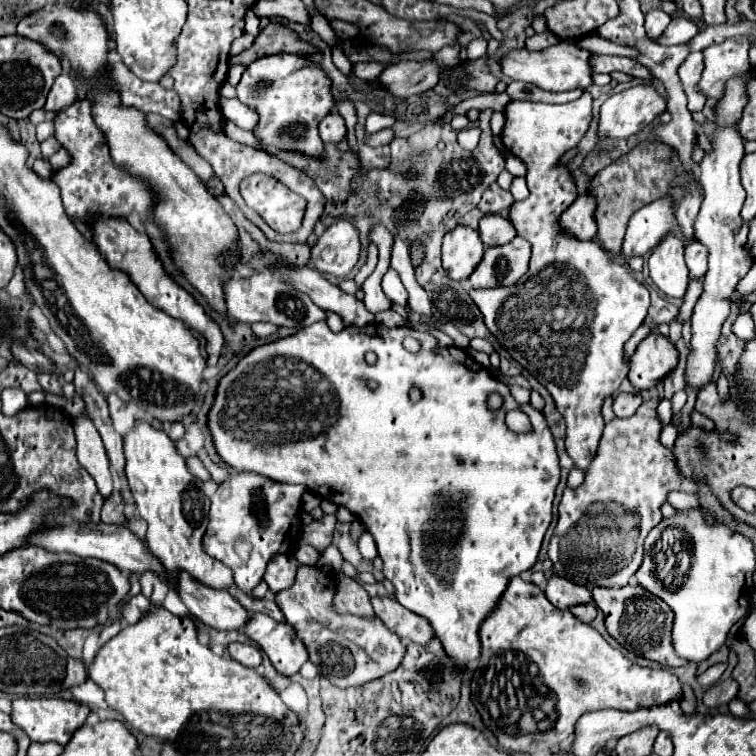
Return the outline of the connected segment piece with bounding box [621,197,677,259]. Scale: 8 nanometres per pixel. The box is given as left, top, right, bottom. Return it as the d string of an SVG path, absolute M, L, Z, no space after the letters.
M667 197L649 203L641 211L637 211L629 221L621 247L623 257L645 257L675 227L675 207L671 207Z

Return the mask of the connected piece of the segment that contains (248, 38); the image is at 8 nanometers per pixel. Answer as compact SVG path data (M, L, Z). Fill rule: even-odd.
M244 33L241 37L235 39L231 45L231 49L229 51L230 57L238 55L244 50L250 48L254 42L254 36Z

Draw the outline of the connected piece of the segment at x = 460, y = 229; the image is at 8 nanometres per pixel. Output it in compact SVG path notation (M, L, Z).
M457 225L443 237L441 261L453 281L465 281L483 259L483 253L485 245L481 243L479 233L471 227Z

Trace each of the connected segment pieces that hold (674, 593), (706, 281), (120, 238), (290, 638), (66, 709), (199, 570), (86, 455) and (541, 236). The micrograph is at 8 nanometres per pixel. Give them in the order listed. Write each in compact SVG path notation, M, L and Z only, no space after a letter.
M677 509L673 517L661 519L661 523L653 527L653 531L649 531L645 539L643 563L637 569L635 577L637 583L645 587L645 591L657 595L671 607L675 615L673 651L691 663L701 663L725 643L729 629L749 611L749 603L753 597L753 573L755 547L749 537L733 531L717 515L713 515L713 523L707 523L703 509Z
M731 79L725 95L717 103L717 131L711 137L713 151L705 153L701 163L701 185L705 189L701 211L695 221L695 237L709 251L709 269L703 277L703 293L691 315L691 347L685 367L685 385L695 393L701 387L713 383L713 371L717 365L717 339L721 337L721 325L731 313L731 297L737 283L747 275L753 261L745 251L747 223L741 219L741 207L745 201L745 189L741 187L739 163L743 159L743 139L737 129L741 111L747 105L747 87L743 79Z
M103 219L103 221L97 221L95 227L93 227L93 235L95 235L93 241L95 241L95 245L99 247L99 251L101 251L101 255L105 257L105 261L107 261L113 269L125 271L125 273L131 277L131 281L137 285L137 289L145 295L145 299L147 299L153 307L165 311L165 313L171 315L173 319L179 319L179 321L187 323L189 329L199 331L199 333L207 339L207 365L209 365L209 367L217 365L217 359L219 359L221 349L223 349L223 343L225 343L219 325L205 313L205 309L193 299L193 295L187 293L187 291L173 279L173 275L169 275L169 273L165 271L165 267L163 267L161 259L157 257L153 245L151 245L151 241L149 241L149 237L147 237L145 233L141 235L139 231L135 231L125 219L123 219L123 221L121 221L121 219Z
M257 613L247 623L245 635L269 655L273 667L285 677L295 675L309 661L309 653L289 623L277 623L269 615Z
M19 697L11 701L11 719L13 723L23 729L31 741L55 741L59 745L67 745L73 733L85 723L89 715L89 707L81 705L77 701L57 699L57 697L41 697L41 699L29 699Z
M137 421L133 431L125 435L125 459L127 459L127 481L133 493L141 519L147 521L145 541L151 553L159 559L167 573L167 583L175 585L181 571L189 573L199 583L213 589L231 589L233 573L221 561L205 555L201 537L207 529L209 497L203 493L203 481L193 477L185 465L185 457L175 451L173 441L165 431L153 429L145 421Z
M87 415L73 419L73 427L77 437L77 459L87 469L87 473L95 479L101 497L109 499L109 495L113 493L113 479L99 431L95 429L93 421Z
M585 91L577 101L571 101L571 103L565 103L565 105L543 105L543 103L533 103L533 101L511 101L511 103L505 107L505 117L507 117L507 121L505 121L505 127L503 127L503 133L501 133L501 141L503 141L505 149L507 149L511 155L519 157L519 159L527 165L527 175L525 179L527 180L527 187L529 191L531 191L531 195L529 195L525 201L513 203L513 207L511 207L511 211L509 211L509 219L511 219L513 227L517 229L517 235L523 237L523 239L527 239L527 241L531 243L531 247L533 247L531 265L529 265L529 271L527 271L527 273L519 279L519 283L515 283L513 287L471 289L469 295L471 295L471 299L477 303L477 307L481 309L481 313L483 313L483 317L485 317L485 325L487 325L487 329L495 335L495 339L499 341L499 345L505 347L505 351L507 351L517 363L521 363L521 365L523 365L523 367L525 367L525 369L527 369L527 371L529 371L529 373L531 373L531 375L533 375L533 377L535 377L535 379L551 393L557 411L563 415L563 419L565 419L565 423L567 423L567 439L565 439L567 453L569 453L569 457L575 461L575 465L581 467L581 469L585 471L585 469L589 467L589 463L595 459L595 453L597 453L597 447L599 447L599 439L601 439L601 433L603 433L603 427L605 427L603 417L601 417L603 401L605 401L609 395L613 395L613 393L617 391L617 387L621 385L621 381L627 377L629 363L625 361L625 343L629 341L629 337L639 329L639 325L641 325L641 323L645 321L645 317L647 317L647 309L649 309L649 291L647 291L645 285L641 285L639 281L635 281L635 279L631 277L631 273L627 271L627 267L623 267L623 265L611 261L611 259L607 257L605 249L601 247L601 243L597 243L597 241L579 241L579 239L575 239L575 237L571 237L571 235L561 233L559 227L557 227L559 215L575 201L577 189L575 189L575 183L573 183L573 179L571 179L571 173L565 169L565 165L559 165L559 167L555 167L555 165L557 165L559 157L561 157L565 151L573 149L573 147L579 143L579 139L585 135L585 131L587 131L587 127L589 127L589 123L591 123L591 95Z

